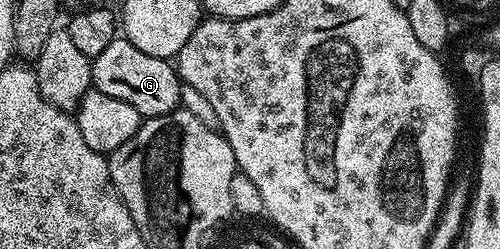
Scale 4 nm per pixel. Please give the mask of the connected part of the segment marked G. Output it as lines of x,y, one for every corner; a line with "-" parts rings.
118,36
98,56
91,59
92,83
97,90
106,92
106,96
115,96
117,100
126,100
134,104
144,118
157,118
177,109
180,103
181,80
175,65
167,58
146,56
139,48
134,48
127,38

